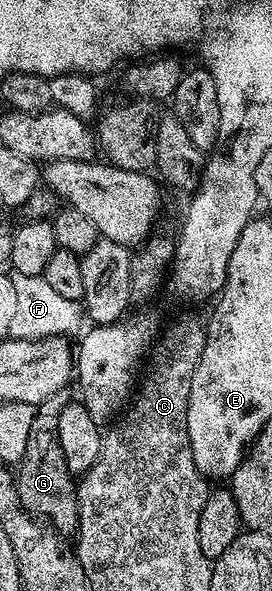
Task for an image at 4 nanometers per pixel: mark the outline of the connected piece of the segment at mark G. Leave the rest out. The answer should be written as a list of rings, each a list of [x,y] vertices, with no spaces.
[[[65,390],[57,391],[52,393],[52,397],[37,404],[32,429],[28,433],[28,449],[21,463],[17,464],[16,478],[23,511],[28,511],[35,517],[45,517],[49,526],[59,535],[70,537],[78,529],[78,489],[75,476],[71,475],[64,461],[64,449],[60,449],[58,440],[58,418],[66,408],[66,394]]]

